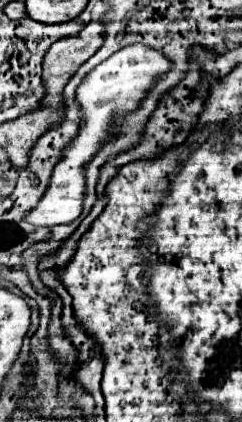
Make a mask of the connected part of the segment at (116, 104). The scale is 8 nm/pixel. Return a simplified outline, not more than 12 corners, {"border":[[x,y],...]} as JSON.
{"border":[[127,45],[75,91],[81,123],[49,189],[25,215],[33,225],[79,217],[83,165],[133,111],[169,61]]}

